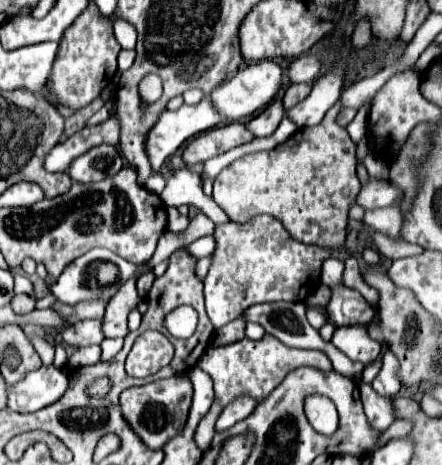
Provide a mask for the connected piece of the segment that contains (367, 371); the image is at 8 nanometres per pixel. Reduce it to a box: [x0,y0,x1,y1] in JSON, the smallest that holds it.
[358,359,381,385]

